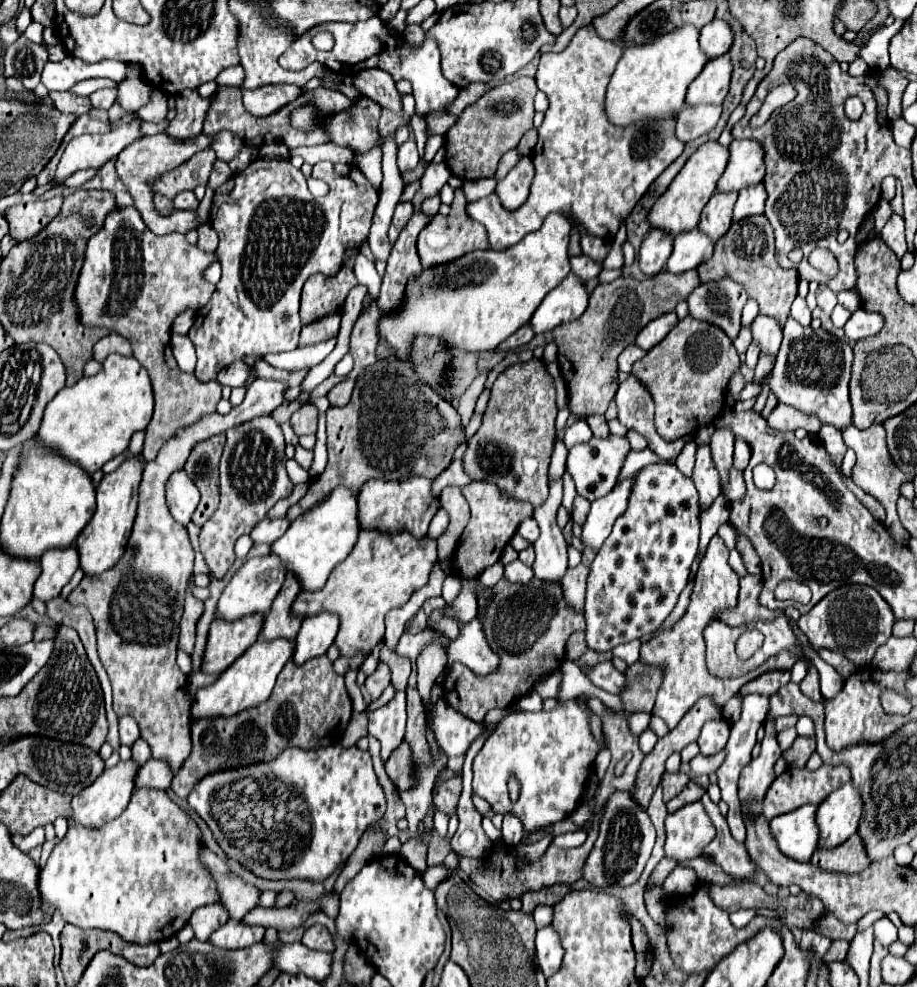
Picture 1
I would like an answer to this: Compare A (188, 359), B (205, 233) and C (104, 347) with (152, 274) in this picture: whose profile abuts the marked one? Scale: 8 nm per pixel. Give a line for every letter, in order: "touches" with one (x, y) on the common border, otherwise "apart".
A: touches (175, 358)
B: touches (204, 250)
C: touches (127, 338)

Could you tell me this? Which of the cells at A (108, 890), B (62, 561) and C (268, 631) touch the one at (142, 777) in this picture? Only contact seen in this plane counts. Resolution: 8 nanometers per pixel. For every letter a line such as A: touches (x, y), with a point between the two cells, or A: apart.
A: touches (150, 787)
B: apart
C: apart

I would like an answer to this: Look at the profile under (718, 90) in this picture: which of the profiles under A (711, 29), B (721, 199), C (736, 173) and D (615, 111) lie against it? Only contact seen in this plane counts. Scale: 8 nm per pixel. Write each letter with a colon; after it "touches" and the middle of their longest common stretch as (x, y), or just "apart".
A: touches (717, 57)
B: apart
C: apart
D: touches (691, 82)

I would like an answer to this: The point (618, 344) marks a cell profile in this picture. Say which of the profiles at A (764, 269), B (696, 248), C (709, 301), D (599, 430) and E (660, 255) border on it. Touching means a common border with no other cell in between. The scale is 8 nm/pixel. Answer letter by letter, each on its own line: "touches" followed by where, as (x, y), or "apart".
A: touches (698, 275)
B: touches (679, 273)
C: touches (692, 290)
D: touches (594, 414)
E: touches (656, 274)

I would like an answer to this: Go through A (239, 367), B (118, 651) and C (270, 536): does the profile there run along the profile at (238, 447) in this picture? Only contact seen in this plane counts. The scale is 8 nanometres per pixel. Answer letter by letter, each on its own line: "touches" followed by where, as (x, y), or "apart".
A: apart
B: touches (246, 422)
C: touches (255, 524)

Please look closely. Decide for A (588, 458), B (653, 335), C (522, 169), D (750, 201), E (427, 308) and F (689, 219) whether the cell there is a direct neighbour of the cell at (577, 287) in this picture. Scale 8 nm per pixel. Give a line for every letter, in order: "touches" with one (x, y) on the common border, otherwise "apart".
A: apart
B: apart
C: apart
D: apart
E: touches (545, 296)
F: apart

